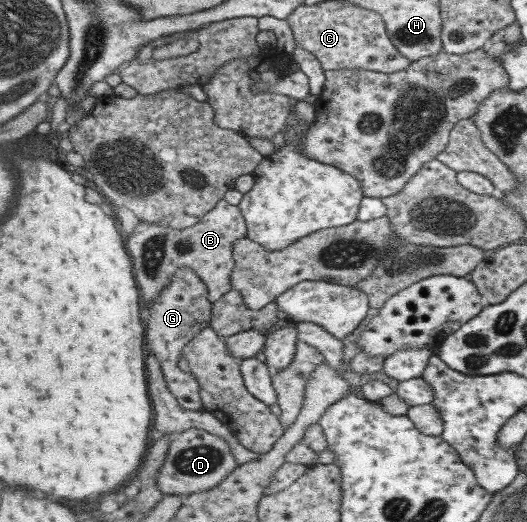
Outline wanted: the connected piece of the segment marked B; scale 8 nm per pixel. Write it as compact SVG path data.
M220 200L195 226L173 229L140 221L137 230L128 236L128 251L136 263L136 279L140 283L141 298L146 311L142 313L147 322L147 305L156 299L171 282L171 277L182 268L192 268L206 282L212 303L232 289L231 275L235 270L235 245L247 237L247 220L239 205Z

